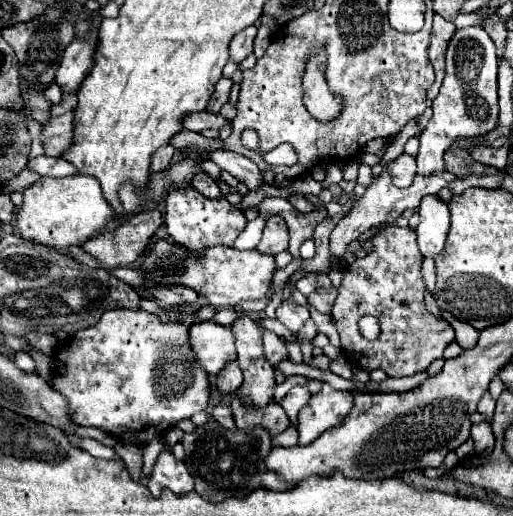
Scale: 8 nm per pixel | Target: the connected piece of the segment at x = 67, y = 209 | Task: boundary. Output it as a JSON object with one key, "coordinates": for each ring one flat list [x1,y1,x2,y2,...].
{"coordinates":[[83,175,65,179,41,177,23,191,23,205,17,211,17,229,23,239,57,249,81,245,95,233,105,231,103,227,109,227,113,221,113,209,109,209,109,203,103,199,99,183]]}

